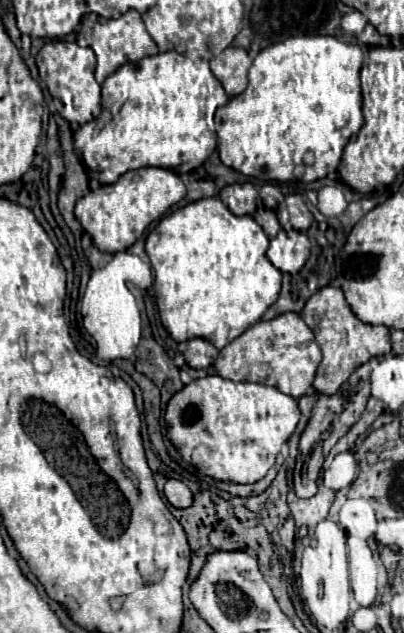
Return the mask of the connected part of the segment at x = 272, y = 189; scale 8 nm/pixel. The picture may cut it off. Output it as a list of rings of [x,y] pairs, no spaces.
[[[266,183],[266,185],[262,185],[262,189],[260,189],[260,199],[262,199],[262,203],[264,203],[268,209],[276,209],[278,203],[284,201],[284,195],[282,195],[282,191],[278,189],[278,185]]]

